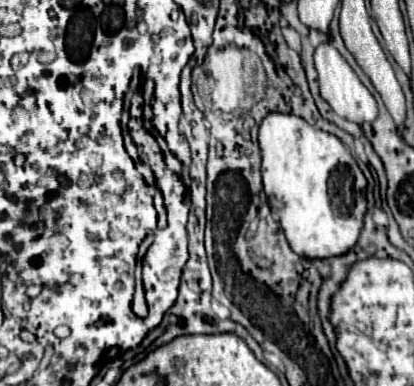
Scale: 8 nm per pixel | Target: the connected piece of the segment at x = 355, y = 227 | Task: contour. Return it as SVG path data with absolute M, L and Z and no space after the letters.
M269 112L259 126L259 146L263 154L263 186L271 206L275 220L281 224L291 248L305 258L327 258L345 254L357 242L367 200L363 190L367 188L367 180L359 170L355 158L345 148L345 144L319 128L313 128L309 122L295 114Z

